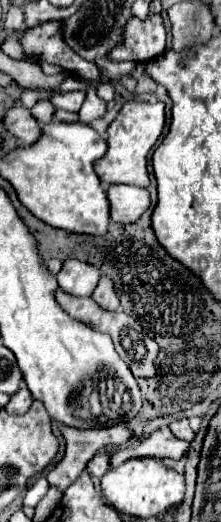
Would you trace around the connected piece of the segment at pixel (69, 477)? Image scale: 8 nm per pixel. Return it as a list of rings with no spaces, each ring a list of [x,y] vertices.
[[[119,424],[119,428],[95,428],[95,430],[79,430],[79,428],[61,428],[67,450],[63,460],[47,474],[47,480],[53,488],[57,488],[61,494],[79,478],[79,474],[85,470],[87,462],[99,454],[107,452],[109,446],[117,448],[133,438],[133,432]]]

